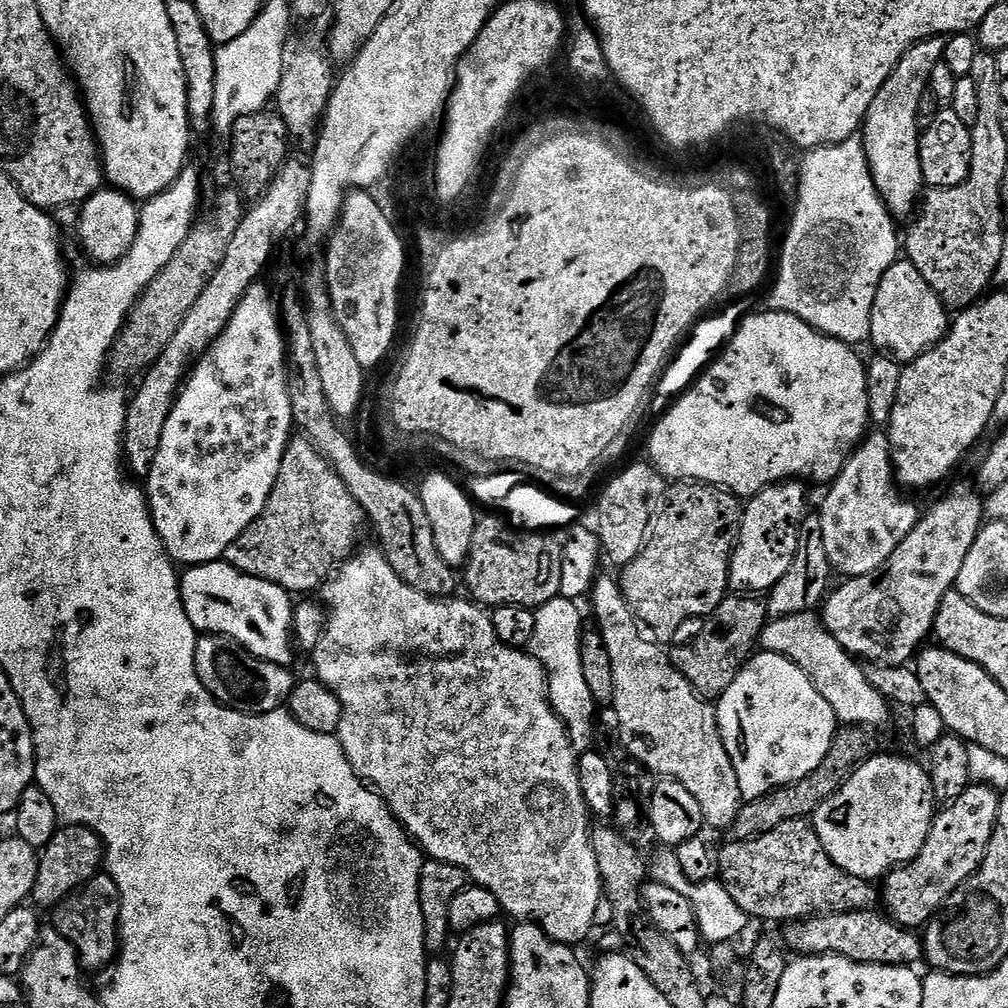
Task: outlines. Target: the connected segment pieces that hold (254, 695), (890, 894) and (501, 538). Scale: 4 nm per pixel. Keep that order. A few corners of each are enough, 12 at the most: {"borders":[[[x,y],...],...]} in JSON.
{"borders":[[[229,636],[196,642],[219,704],[257,716],[288,703],[294,677]],[[1000,792],[941,807],[918,858],[882,881],[887,915],[923,929],[980,869]],[[477,519],[463,587],[492,610],[559,597],[563,543]]]}

